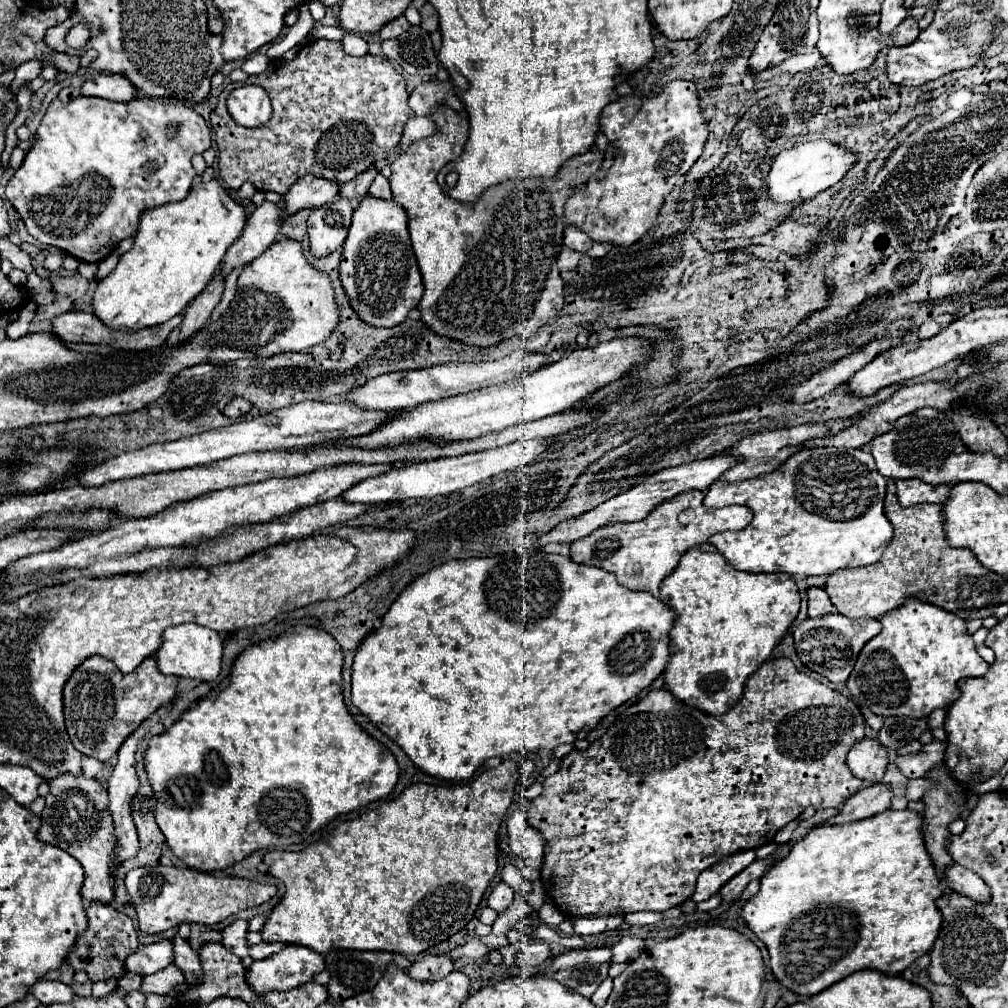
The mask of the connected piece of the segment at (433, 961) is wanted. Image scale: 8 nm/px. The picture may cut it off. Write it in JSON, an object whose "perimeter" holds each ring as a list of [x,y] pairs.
{"perimeter":[[[428,954],[408,968],[408,974],[416,980],[440,980],[454,970],[454,960],[446,954]]]}

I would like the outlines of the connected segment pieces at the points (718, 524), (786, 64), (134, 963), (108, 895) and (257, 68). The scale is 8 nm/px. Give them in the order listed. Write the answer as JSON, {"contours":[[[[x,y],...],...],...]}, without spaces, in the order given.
{"contours":[[[[688,490],[674,496],[674,500],[670,498],[658,504],[644,520],[598,528],[590,536],[576,540],[570,546],[570,558],[574,558],[578,564],[598,566],[616,574],[618,582],[630,590],[646,590],[658,596],[662,580],[674,572],[680,556],[686,550],[708,542],[716,532],[742,530],[750,524],[750,520],[752,512],[746,506],[732,504],[712,510],[702,504],[702,490]]],[[[814,52],[814,54],[797,54],[786,59],[779,65],[752,75],[758,80],[768,81],[777,74],[785,72],[795,74],[800,71],[814,68],[816,64],[826,64],[826,60],[820,56],[820,52]]],[[[158,940],[158,942],[146,944],[146,946],[138,946],[138,950],[126,958],[126,970],[132,974],[146,976],[146,974],[164,970],[172,962],[174,962],[172,942]]],[[[62,774],[50,782],[50,794],[46,796],[46,808],[40,818],[42,826],[38,830],[38,838],[66,850],[84,866],[86,878],[82,896],[110,904],[114,900],[114,854],[118,840],[114,836],[114,820],[108,810],[106,786],[96,778],[86,778],[84,774]]],[[[254,54],[248,60],[244,60],[242,70],[246,74],[262,74],[262,72],[266,72],[268,64],[270,64],[270,58],[266,54]]]]}

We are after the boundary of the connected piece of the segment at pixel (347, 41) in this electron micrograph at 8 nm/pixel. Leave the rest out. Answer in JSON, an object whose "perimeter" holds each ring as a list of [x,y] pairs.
{"perimeter":[[[346,32],[344,38],[342,38],[342,44],[344,44],[344,50],[346,50],[350,56],[362,56],[362,54],[368,54],[368,42],[366,42],[360,34]]]}

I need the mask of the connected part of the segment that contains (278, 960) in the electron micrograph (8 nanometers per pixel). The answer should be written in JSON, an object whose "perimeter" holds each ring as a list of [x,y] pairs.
{"perimeter":[[[288,944],[282,952],[256,960],[248,968],[248,984],[256,992],[290,990],[324,970],[324,956],[312,948]]]}

